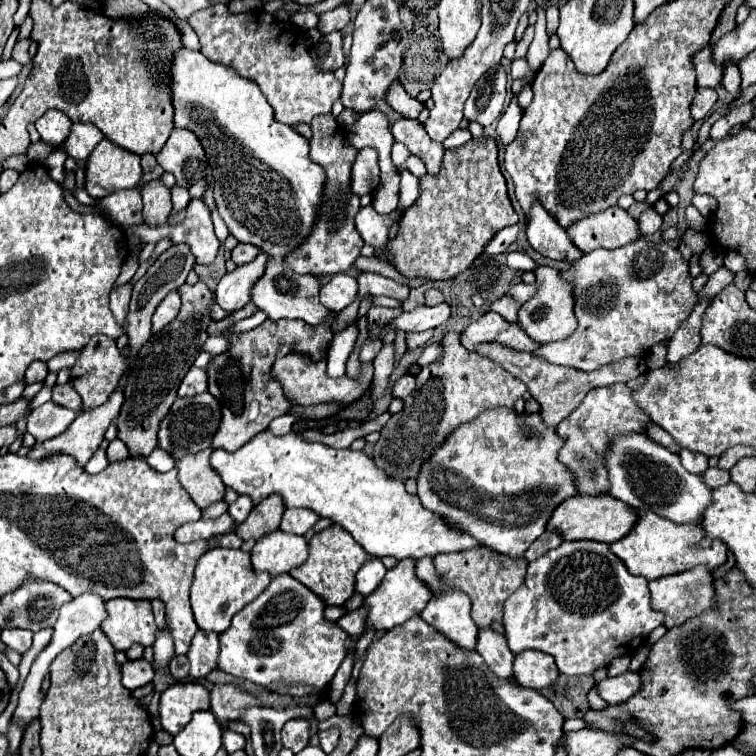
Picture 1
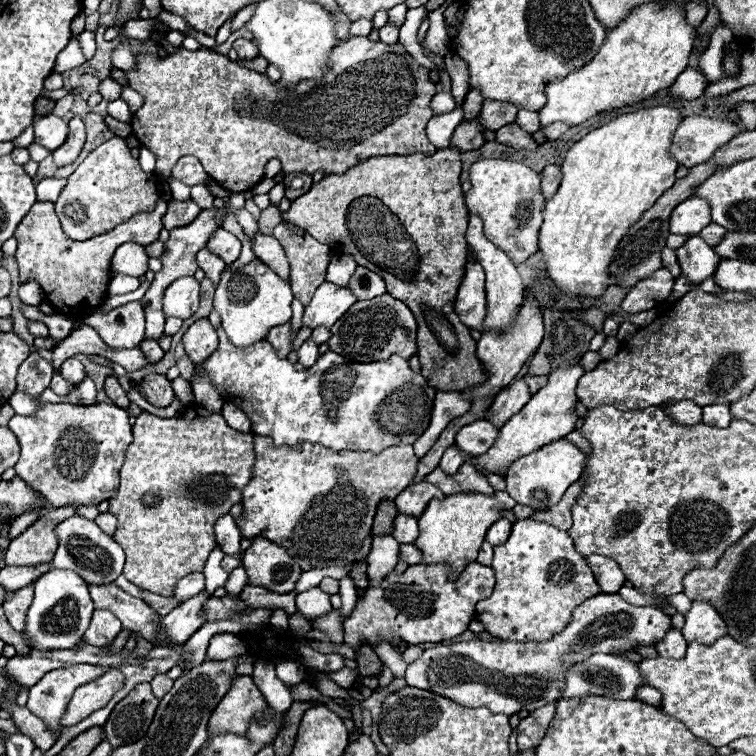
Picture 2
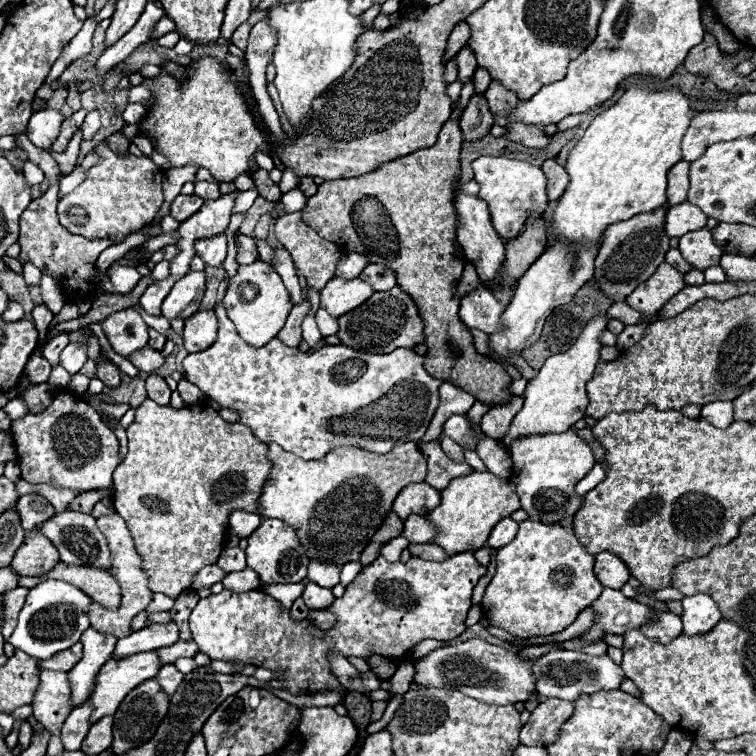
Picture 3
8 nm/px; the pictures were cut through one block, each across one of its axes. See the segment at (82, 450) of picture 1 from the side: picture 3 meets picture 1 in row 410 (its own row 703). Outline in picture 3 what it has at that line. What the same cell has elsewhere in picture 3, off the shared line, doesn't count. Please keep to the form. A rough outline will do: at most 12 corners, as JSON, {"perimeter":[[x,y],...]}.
{"perimeter":[[156,652],[108,660],[96,674],[90,720],[112,716],[124,696],[154,678]]}

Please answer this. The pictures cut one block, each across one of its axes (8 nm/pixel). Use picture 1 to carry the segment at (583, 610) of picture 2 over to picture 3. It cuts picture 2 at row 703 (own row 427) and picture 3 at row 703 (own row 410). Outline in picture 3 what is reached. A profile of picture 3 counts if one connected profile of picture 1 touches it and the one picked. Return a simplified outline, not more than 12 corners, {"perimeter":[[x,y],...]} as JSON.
{"perimeter":[[472,638],[414,662],[418,686],[528,702],[530,658]]}

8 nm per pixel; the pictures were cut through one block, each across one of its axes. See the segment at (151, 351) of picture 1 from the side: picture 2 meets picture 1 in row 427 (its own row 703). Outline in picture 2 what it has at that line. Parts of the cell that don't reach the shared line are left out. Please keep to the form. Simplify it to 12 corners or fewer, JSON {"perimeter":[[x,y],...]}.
{"perimeter":[[148,682],[114,706],[104,724],[114,748],[140,740],[160,700]]}

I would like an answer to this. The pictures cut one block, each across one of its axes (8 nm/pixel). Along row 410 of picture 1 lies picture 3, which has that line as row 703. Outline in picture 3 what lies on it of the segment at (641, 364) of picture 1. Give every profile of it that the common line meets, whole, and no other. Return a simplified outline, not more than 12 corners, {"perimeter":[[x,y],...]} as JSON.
{"perimeter":[[558,698],[540,702],[522,726],[520,744],[546,746],[574,712]]}

